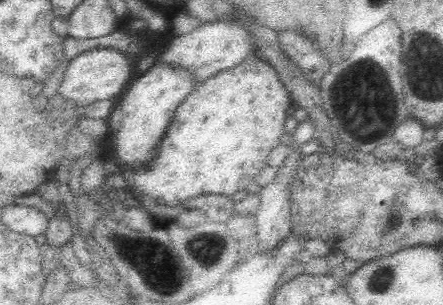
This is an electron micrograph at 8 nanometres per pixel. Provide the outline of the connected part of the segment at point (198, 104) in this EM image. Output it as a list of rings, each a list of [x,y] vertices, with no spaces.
[[[259,56],[219,72],[197,84],[177,107],[159,152],[147,166],[123,166],[129,189],[144,208],[148,204],[177,208],[197,196],[237,198],[255,184],[270,153],[287,139],[284,129],[291,105],[287,87]]]

